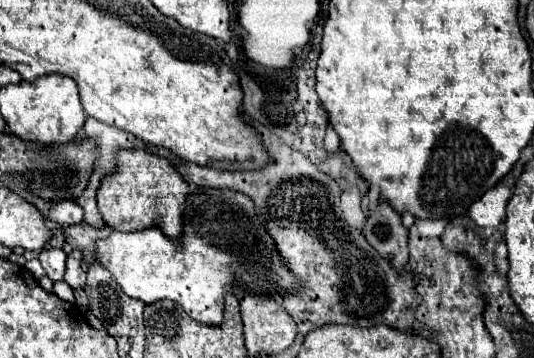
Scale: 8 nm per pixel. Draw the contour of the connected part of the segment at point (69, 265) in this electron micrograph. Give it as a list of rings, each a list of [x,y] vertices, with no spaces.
[[[74,250],[68,256],[68,262],[66,262],[66,276],[64,276],[64,280],[74,290],[84,290],[86,288],[86,272],[80,268],[80,258],[82,258],[82,254],[78,250]]]

